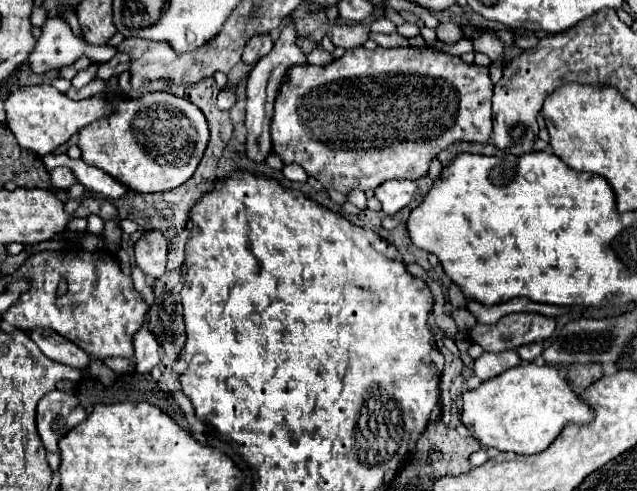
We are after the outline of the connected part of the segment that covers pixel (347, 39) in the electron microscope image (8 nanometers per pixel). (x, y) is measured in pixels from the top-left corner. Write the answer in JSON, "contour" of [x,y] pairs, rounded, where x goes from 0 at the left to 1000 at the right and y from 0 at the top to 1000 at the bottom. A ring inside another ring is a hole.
{"contour":[[[559,47],[559,51],[521,51],[515,63],[518,84],[527,96],[540,96],[540,100],[553,100],[568,92],[578,79],[581,55],[571,47]]]}

